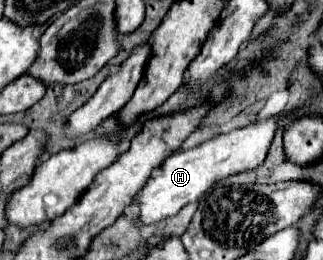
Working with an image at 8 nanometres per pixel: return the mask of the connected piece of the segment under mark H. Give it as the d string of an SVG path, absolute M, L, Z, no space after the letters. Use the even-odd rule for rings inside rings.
M278 114L270 116L260 122L252 122L244 128L236 128L232 132L220 134L212 140L206 140L190 150L180 150L166 158L162 166L158 166L146 186L142 188L142 196L138 200L140 212L138 220L142 224L154 224L162 218L174 216L180 208L184 208L190 202L196 202L204 192L212 190L218 182L226 180L228 176L240 174L240 172L250 172L258 166L264 164L272 138L278 128Z

